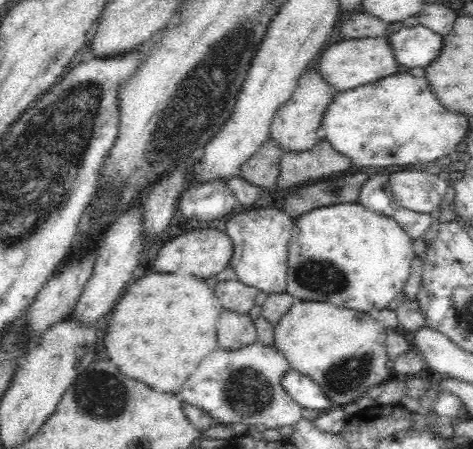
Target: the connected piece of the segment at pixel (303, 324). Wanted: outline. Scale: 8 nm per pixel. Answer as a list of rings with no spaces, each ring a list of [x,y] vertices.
[[[296,300],[290,310],[274,324],[274,346],[288,359],[292,369],[309,376],[334,406],[341,406],[366,396],[368,388],[388,380],[392,375],[392,370],[388,369],[388,333],[389,331],[367,312],[334,306],[328,302]]]

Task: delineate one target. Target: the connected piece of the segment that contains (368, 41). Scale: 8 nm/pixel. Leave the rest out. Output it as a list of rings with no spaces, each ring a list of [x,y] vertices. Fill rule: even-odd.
[[[386,36],[342,39],[323,50],[318,60],[318,72],[330,86],[334,86],[337,92],[347,91],[393,75],[397,72],[398,66],[398,61],[394,58],[391,44]]]

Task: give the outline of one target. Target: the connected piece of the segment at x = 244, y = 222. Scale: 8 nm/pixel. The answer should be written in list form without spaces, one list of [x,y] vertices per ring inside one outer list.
[[[266,207],[246,208],[224,222],[222,227],[233,242],[233,258],[229,266],[236,271],[237,279],[266,294],[287,292],[288,244],[293,226],[294,218],[288,213]]]

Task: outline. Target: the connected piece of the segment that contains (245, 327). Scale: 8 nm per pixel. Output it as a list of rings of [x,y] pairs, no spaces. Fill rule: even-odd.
[[[220,310],[217,320],[217,343],[222,350],[238,350],[256,342],[255,321],[248,314]]]

